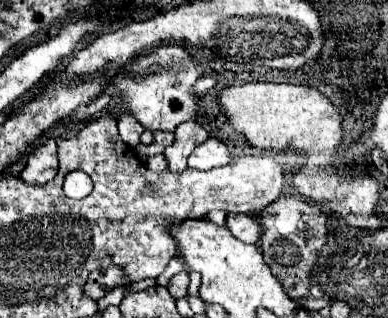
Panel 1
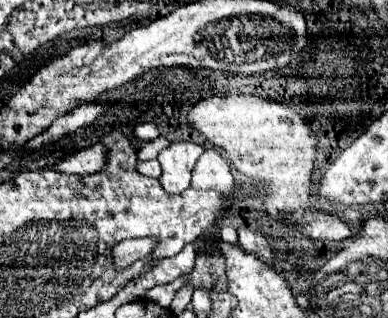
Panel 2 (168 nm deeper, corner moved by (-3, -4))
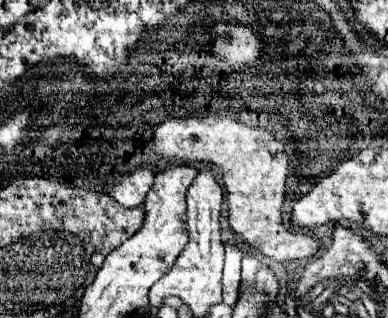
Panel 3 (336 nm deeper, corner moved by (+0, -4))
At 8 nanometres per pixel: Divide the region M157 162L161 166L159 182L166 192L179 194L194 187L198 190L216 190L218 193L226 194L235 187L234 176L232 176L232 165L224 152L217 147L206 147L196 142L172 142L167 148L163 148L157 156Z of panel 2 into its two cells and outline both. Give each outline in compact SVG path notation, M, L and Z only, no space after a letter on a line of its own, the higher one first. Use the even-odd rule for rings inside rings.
M172 142L157 156L161 166L159 182L166 192L179 194L191 187L191 173L206 146L196 142Z
M206 147L191 173L191 187L226 194L235 187L232 165L217 147Z

